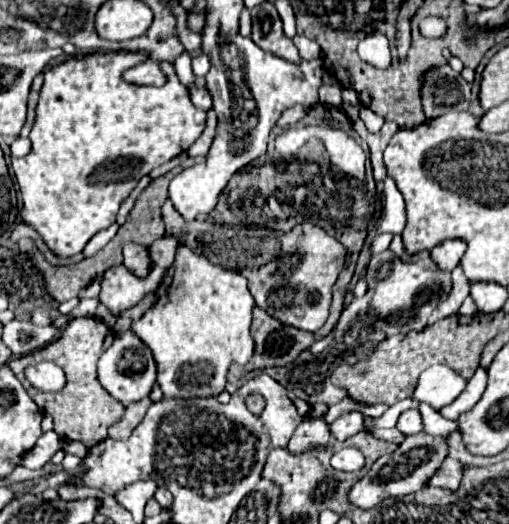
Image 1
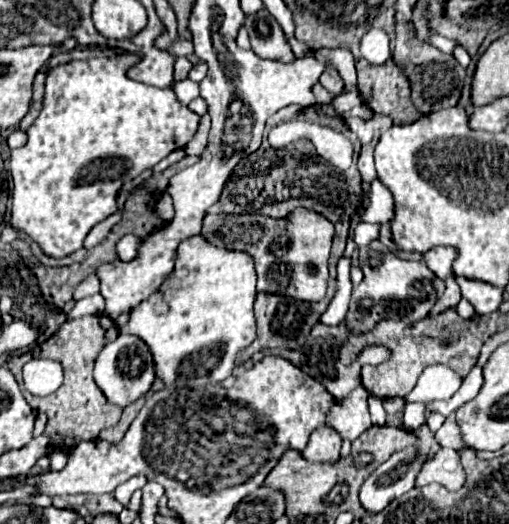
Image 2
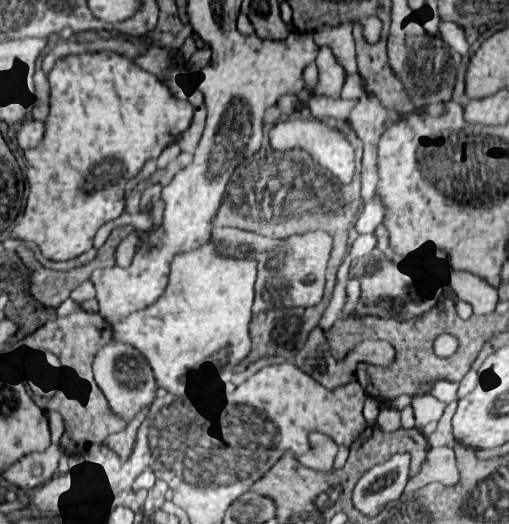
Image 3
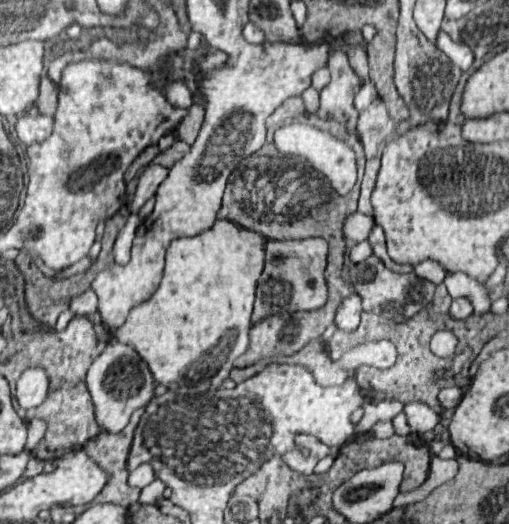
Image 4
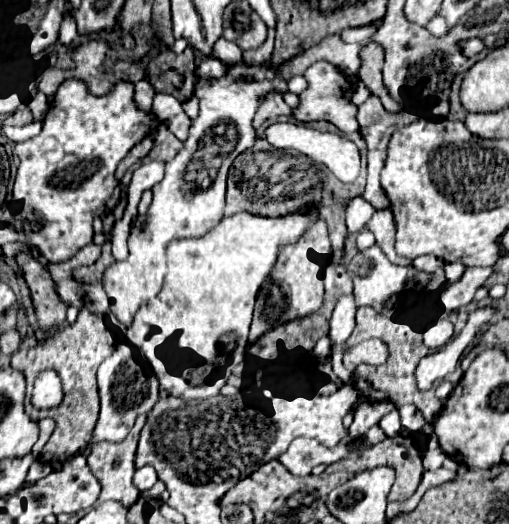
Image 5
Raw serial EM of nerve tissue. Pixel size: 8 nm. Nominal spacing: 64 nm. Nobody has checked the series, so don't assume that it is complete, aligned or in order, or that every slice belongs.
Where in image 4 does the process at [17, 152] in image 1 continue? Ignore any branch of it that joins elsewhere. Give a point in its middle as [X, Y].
[30, 129]

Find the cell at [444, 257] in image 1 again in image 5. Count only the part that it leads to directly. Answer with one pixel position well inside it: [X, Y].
[428, 264]

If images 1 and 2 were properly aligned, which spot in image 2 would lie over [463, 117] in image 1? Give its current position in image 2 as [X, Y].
[461, 113]

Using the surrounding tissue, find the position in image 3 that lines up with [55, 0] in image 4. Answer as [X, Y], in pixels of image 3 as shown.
[45, 0]

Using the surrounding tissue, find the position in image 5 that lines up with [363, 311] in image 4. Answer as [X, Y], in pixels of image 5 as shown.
[362, 310]

